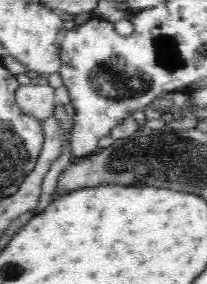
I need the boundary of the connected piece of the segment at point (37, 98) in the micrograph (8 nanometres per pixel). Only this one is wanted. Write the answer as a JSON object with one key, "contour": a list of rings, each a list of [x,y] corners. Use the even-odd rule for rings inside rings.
{"contour":[[[47,83],[21,85],[16,92],[16,101],[23,113],[41,123],[54,116],[58,103],[55,101],[54,88]]]}

